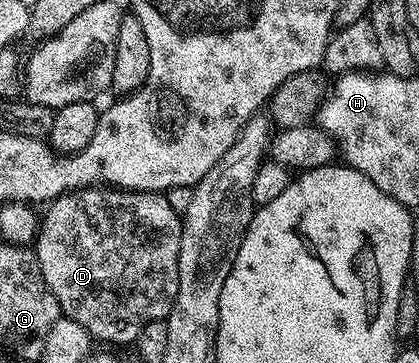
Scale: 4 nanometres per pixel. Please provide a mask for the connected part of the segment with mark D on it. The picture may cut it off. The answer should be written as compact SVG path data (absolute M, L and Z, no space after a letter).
M93 185L90 187L80 188L77 191L69 191L59 195L57 199L51 200L47 204L48 212L44 215L44 220L39 220L38 230L35 232L36 243L34 250L38 257L38 265L42 269L42 277L46 277L46 285L50 293L60 306L60 314L70 321L78 321L82 329L93 339L101 339L104 343L128 343L135 344L138 333L150 325L150 321L159 319L167 320L170 309L174 305L174 297L178 297L178 253L182 245L182 222L181 212L175 211L170 205L170 201L164 193L155 191L130 191L126 188L115 188L106 185Z

